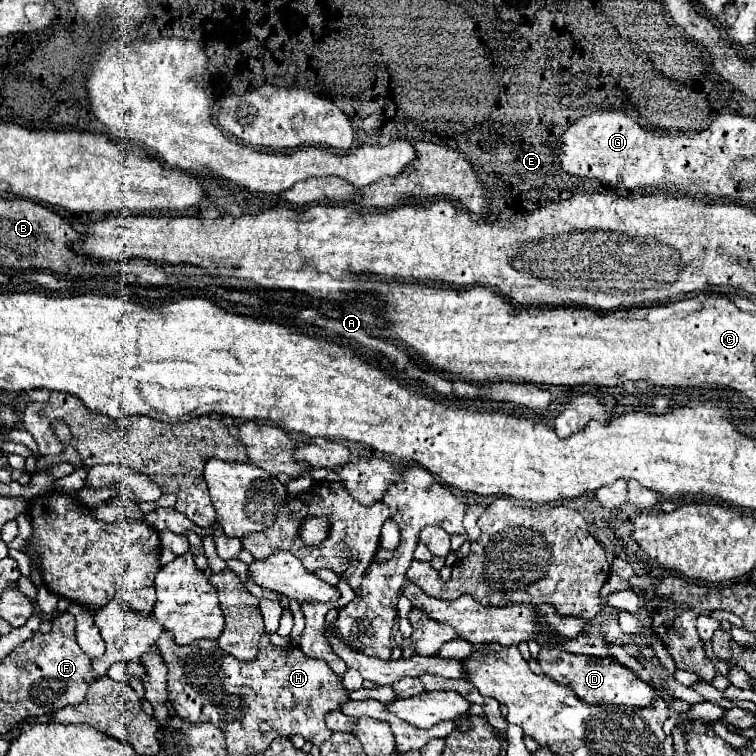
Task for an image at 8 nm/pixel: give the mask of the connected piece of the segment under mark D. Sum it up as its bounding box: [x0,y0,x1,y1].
[539,647,657,707]

